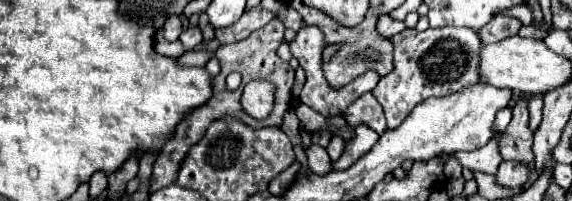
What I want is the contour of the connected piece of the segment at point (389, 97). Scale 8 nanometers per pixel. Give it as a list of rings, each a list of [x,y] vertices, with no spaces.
[[[437,27],[427,31],[405,29],[389,39],[393,43],[393,71],[379,79],[377,87],[371,91],[373,97],[381,103],[387,127],[395,129],[411,113],[411,109],[429,99],[445,97],[457,93],[463,87],[475,85],[477,79],[477,51],[481,41],[477,33],[469,27]]]

